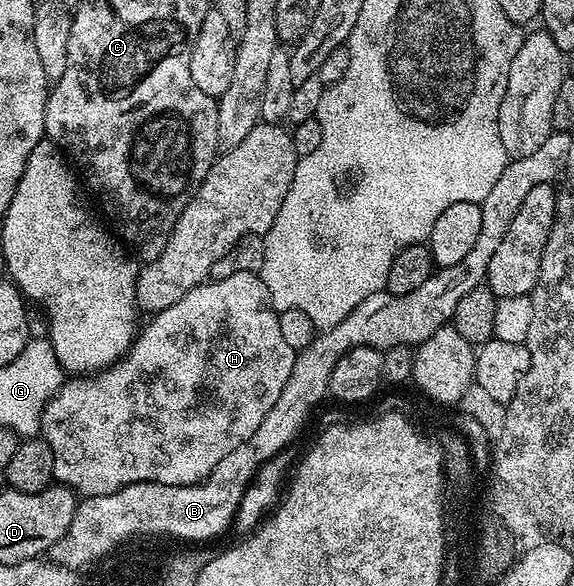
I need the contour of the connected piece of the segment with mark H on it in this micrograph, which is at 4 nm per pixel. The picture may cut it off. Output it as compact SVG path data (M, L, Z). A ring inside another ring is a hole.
M234 272L234 276L226 276L226 280L203 282L200 286L190 288L190 292L186 292L186 296L178 300L178 304L170 304L170 308L151 315L150 321L152 323L145 330L143 327L137 333L135 342L124 357L105 370L98 370L87 376L69 377L56 391L56 395L48 399L42 412L40 434L54 452L54 479L59 485L69 486L84 498L106 496L139 482L157 482L171 486L192 486L196 482L203 482L229 452L234 452L238 444L246 444L246 440L250 440L250 436L258 432L258 424L266 420L266 412L274 408L278 396L282 396L282 388L286 388L286 380L290 380L290 372L294 372L297 351L292 350L281 335L279 313L272 309L272 304L268 301L268 289L259 274Z

